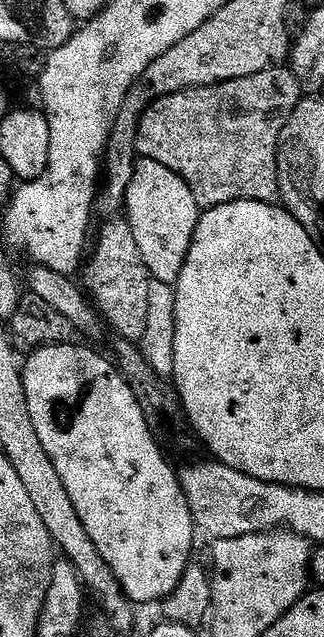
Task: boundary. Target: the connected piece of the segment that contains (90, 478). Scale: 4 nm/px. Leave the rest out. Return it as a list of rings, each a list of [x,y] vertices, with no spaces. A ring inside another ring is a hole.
[[[75,344],[46,345],[30,352],[24,358],[23,383],[27,395],[27,407],[31,410],[31,423],[35,423],[35,432],[38,433],[47,455],[51,455],[51,463],[55,463],[55,471],[59,471],[59,479],[63,479],[63,488],[67,490],[67,496],[70,497],[75,512],[83,522],[83,527],[87,527],[87,535],[91,535],[91,543],[95,543],[95,551],[99,551],[103,563],[107,563],[107,567],[111,567],[111,571],[115,571],[115,579],[119,579],[125,596],[133,605],[147,604],[152,606],[154,603],[165,601],[176,591],[180,580],[183,579],[185,569],[191,565],[189,556],[193,553],[193,533],[195,534],[191,507],[187,507],[187,499],[183,495],[178,470],[176,468],[173,470],[169,466],[168,459],[161,454],[162,446],[147,427],[147,419],[143,419],[143,407],[139,407],[131,387],[127,387],[127,383],[116,364],[110,358],[108,361],[103,354],[88,349],[88,347],[93,348],[88,344],[85,344],[86,346]]]

